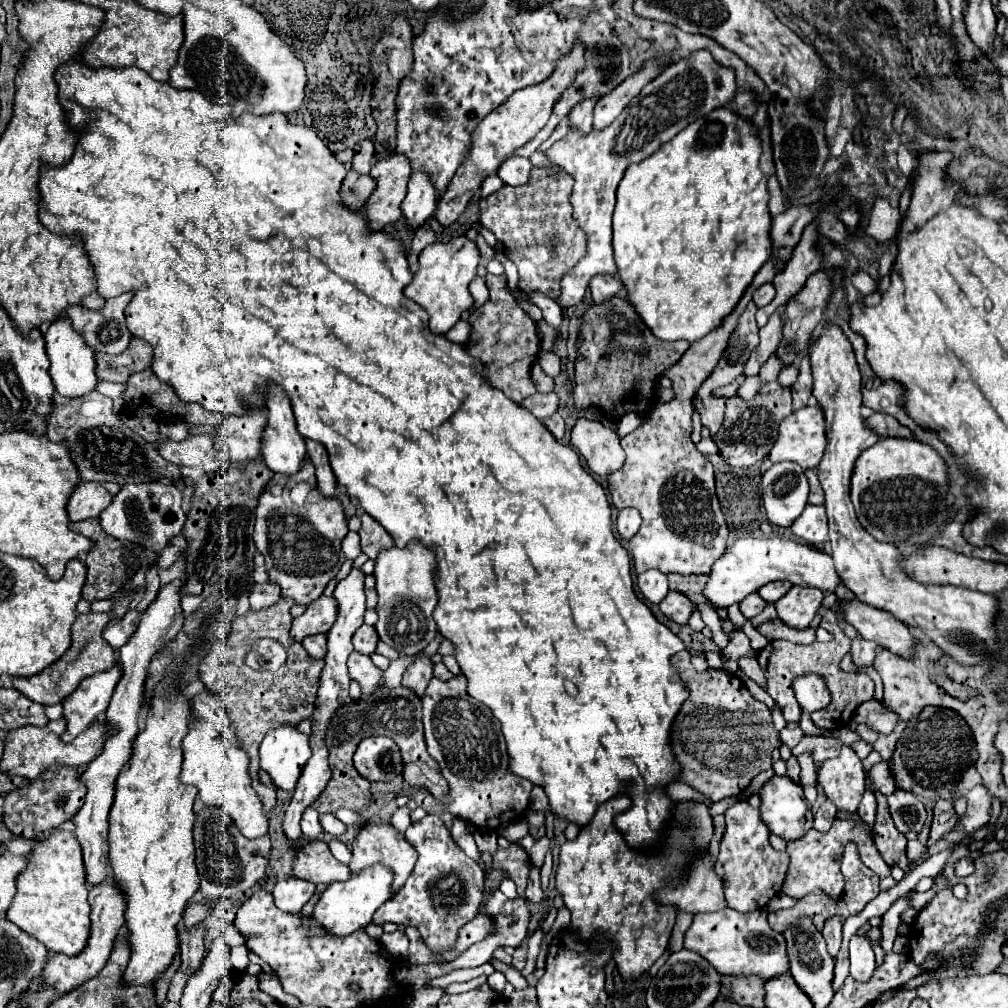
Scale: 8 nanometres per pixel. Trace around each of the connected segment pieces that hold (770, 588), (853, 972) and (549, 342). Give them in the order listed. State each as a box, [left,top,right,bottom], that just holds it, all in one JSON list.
[[758,580,792,604],[850,934,876,982],[538,320,558,350]]

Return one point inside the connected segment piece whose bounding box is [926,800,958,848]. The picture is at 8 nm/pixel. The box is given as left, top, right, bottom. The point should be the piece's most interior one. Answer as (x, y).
(945, 818)

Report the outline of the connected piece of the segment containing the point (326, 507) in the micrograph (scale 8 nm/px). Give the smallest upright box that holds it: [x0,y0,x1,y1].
[254,440,348,606]

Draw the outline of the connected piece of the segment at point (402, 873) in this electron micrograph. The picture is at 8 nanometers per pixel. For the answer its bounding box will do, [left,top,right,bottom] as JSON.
[350,822,416,894]

